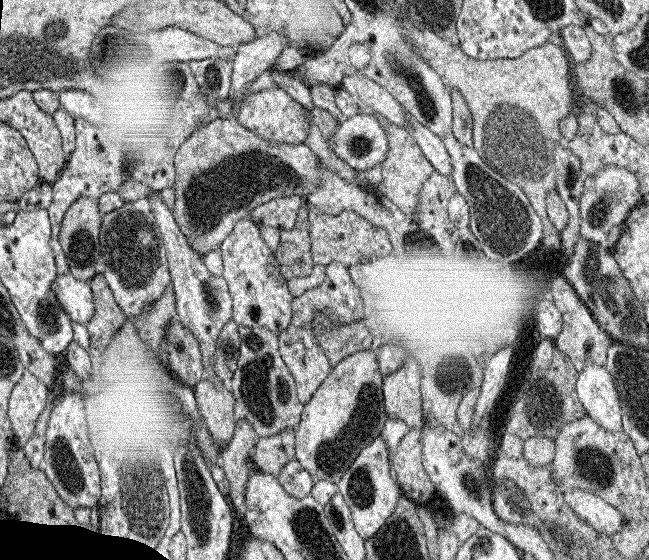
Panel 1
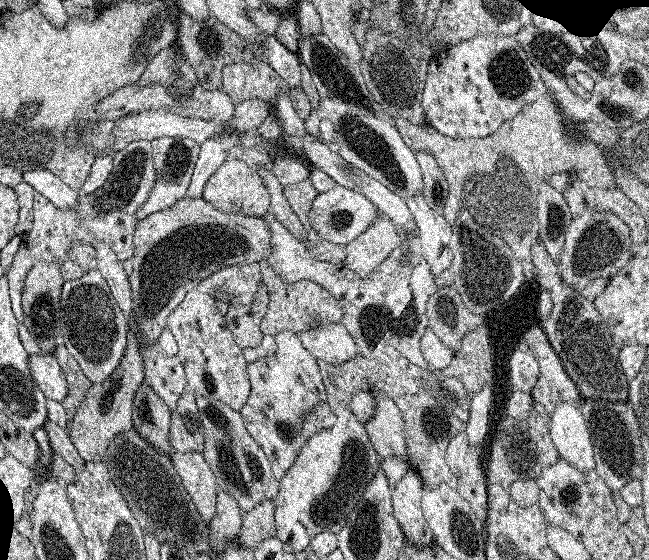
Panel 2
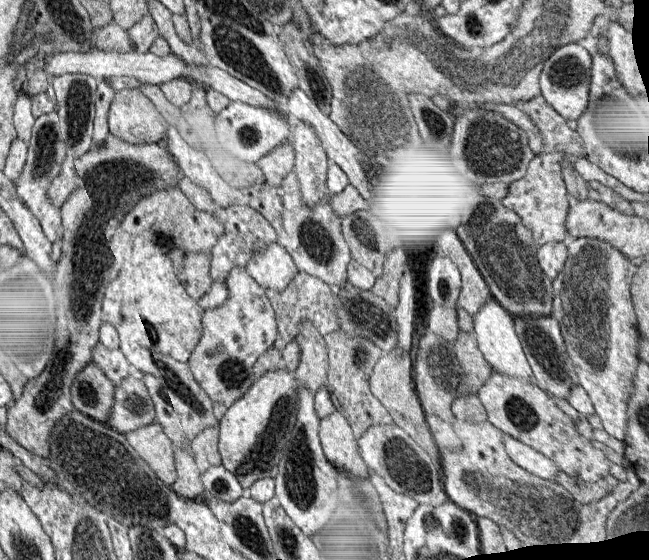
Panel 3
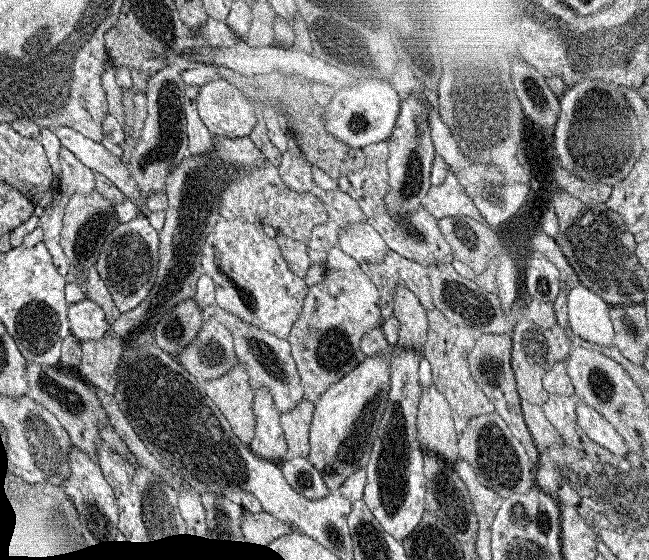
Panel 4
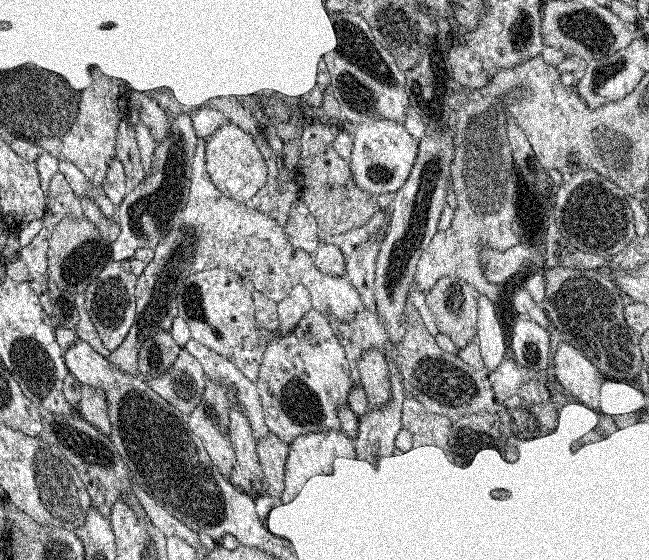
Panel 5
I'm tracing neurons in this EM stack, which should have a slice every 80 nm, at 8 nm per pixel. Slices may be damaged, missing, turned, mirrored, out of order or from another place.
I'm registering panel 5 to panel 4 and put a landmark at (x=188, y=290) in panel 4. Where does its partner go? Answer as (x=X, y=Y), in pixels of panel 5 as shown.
(x=167, y=328)

